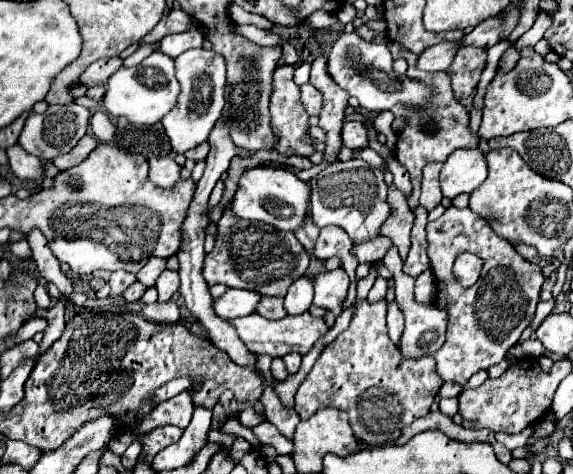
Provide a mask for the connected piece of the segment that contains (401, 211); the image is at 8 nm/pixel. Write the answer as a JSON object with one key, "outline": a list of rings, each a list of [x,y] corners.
{"outline":[[[396,185],[388,189],[388,205],[390,215],[382,223],[380,233],[390,237],[392,243],[400,249],[400,253],[406,253],[410,249],[410,229],[414,223],[414,213],[410,213],[406,195],[400,189],[396,189]]]}

